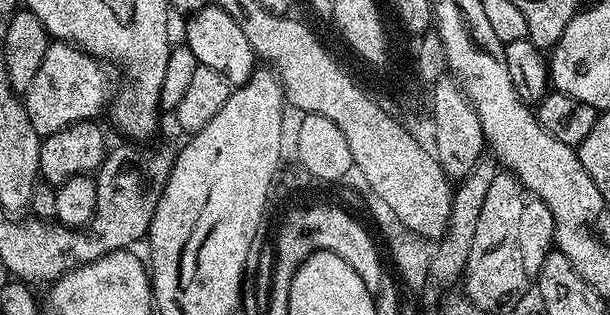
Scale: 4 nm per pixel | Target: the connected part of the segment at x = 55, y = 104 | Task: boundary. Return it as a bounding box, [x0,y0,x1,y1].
[23,40,111,138]

